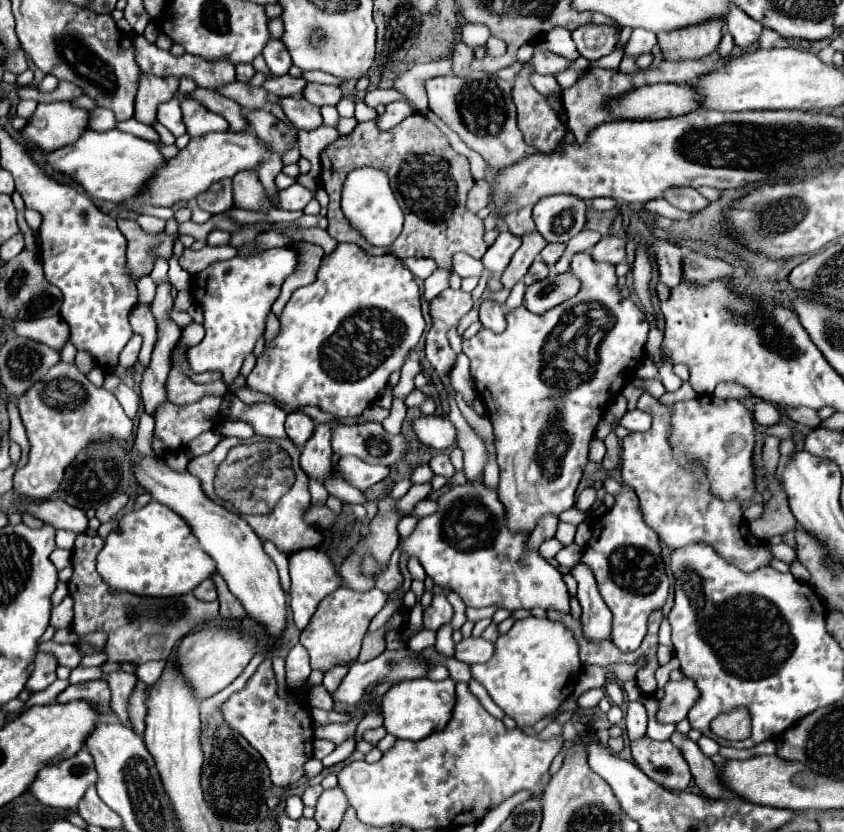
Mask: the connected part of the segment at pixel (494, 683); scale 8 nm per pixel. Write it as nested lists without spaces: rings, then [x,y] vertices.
[[[530,616],[516,620],[514,626],[496,640],[492,660],[470,666],[470,672],[506,715],[516,721],[517,727],[523,729],[533,727],[543,716],[558,710],[562,700],[574,692],[580,668],[578,644],[574,644],[572,632],[566,630],[564,624]]]

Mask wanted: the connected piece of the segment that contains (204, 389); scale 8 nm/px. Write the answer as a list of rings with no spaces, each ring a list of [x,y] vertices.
[[[176,364],[170,370],[170,380],[166,386],[168,386],[168,398],[172,404],[178,404],[178,406],[194,404],[208,394],[220,396],[220,398],[226,396],[228,388],[222,380],[208,382],[208,384],[196,384],[184,374],[184,368],[186,368],[186,364]]]

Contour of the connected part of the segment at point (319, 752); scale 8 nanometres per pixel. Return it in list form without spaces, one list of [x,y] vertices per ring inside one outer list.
[[[314,740],[314,758],[322,760],[324,756],[328,756],[334,750],[334,744],[330,744],[328,740]]]

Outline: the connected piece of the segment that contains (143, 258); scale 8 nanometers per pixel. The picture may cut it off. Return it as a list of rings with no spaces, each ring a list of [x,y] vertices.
[[[120,218],[118,228],[128,240],[128,270],[134,278],[142,278],[142,276],[150,274],[156,256],[164,256],[164,258],[172,256],[170,244],[174,244],[174,236],[170,236],[166,232],[148,234],[146,230],[140,228],[140,224],[136,220]]]

